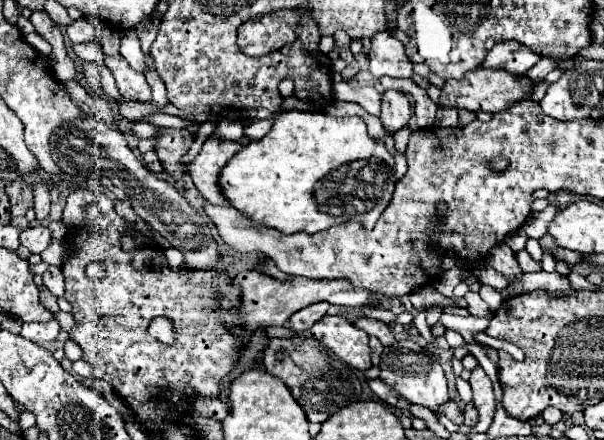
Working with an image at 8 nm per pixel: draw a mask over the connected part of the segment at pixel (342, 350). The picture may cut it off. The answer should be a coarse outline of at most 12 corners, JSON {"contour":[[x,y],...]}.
{"contour":[[324,316],[312,336],[346,364],[368,370],[368,334]]}

